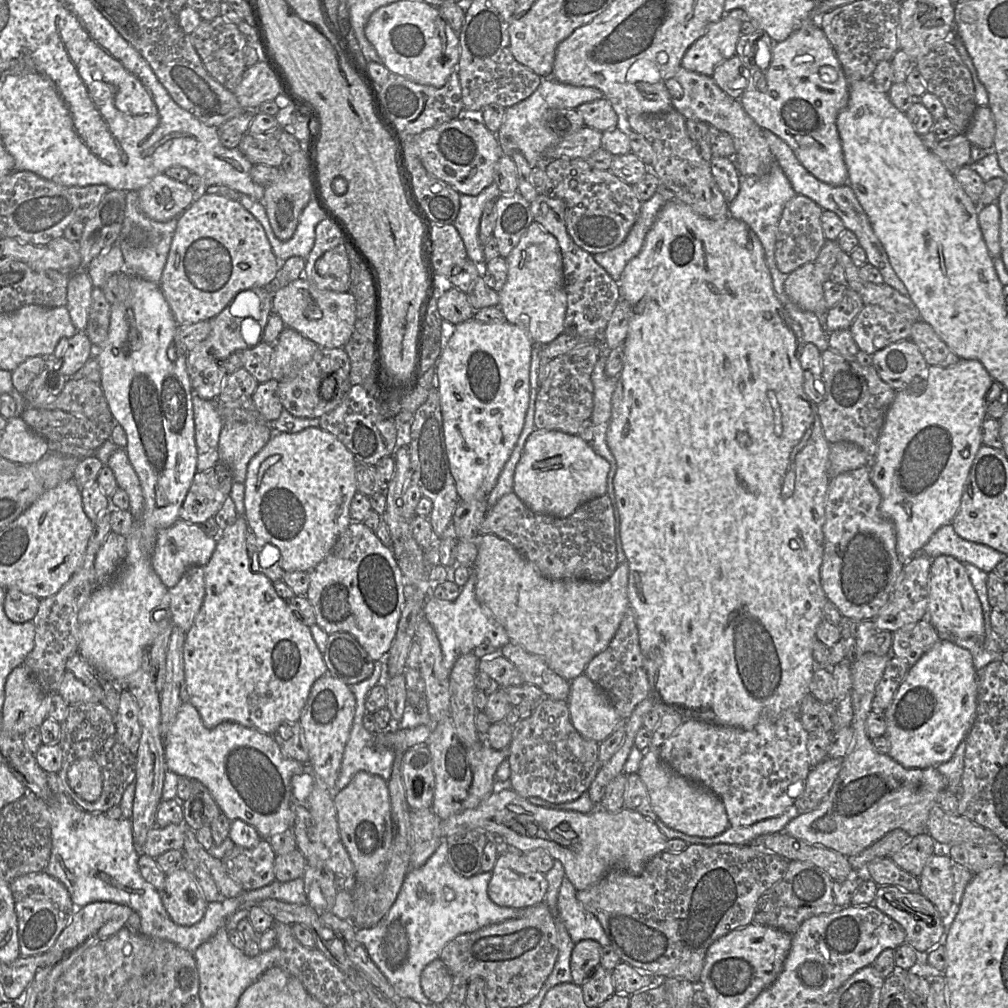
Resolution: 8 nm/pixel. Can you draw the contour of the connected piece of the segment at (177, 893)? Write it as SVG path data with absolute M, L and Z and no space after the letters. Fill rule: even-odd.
M184 868L166 875L163 887L158 892L174 923L192 926L203 918L208 903L194 878Z

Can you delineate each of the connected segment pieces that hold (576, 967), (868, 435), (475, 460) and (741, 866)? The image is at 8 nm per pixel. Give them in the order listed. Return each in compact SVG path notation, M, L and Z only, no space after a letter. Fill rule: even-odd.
M591 939L581 940L574 945L571 953L570 972L572 982L578 986L591 976L598 965L600 965L603 947Z
M829 348L821 353L821 364L825 398L817 405L817 412L826 440L854 443L873 458L896 391L879 377L873 365L862 366L855 357L843 356Z
M473 317L455 325L455 327L454 333L442 349L436 364L435 386L440 397L446 455L451 474L456 483L459 500L487 500L489 494L497 483L498 477L503 470L504 465L509 460L524 427L526 413L530 402L530 366L534 343L528 336L525 329L507 321L503 323L483 323Z
M689 844L679 853L661 852L646 864L639 876L612 870L597 884L576 892L585 910L600 922L620 961L640 972L663 979L684 978L699 982L709 946L733 930L753 922L758 899L787 871L789 861L751 844Z

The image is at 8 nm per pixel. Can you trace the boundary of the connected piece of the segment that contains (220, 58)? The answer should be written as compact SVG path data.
M219 14L212 20L202 19L198 27L189 35L207 72L223 87L233 92L247 68L244 62L244 48L247 41L237 25Z

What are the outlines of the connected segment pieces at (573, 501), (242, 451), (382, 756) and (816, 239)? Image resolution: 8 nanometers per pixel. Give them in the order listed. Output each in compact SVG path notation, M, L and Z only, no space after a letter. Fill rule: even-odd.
M536 429L517 464L513 491L533 512L556 518L571 516L580 506L607 495L610 465L578 435Z
M224 422L218 442L219 463L225 464L230 469L235 482L244 483L250 460L267 444L273 434L274 429L271 426Z
M379 660L374 662L374 669L372 675L366 680L351 685L350 689L355 697L355 712L352 722L352 727L348 740L343 752L343 758L340 766L340 772L336 781L336 791L342 790L348 785L352 777L359 771L365 771L371 774L378 775L384 780L388 781L392 773L392 765L395 758L393 749L383 746L379 743L376 733L368 732L363 726L363 717L366 713L365 702L367 695L371 689L379 683L382 683L386 676L386 662Z
M796 194L787 202L779 220L775 245L775 262L780 272L790 274L816 260L826 241L821 225L822 211L820 206L803 195Z

